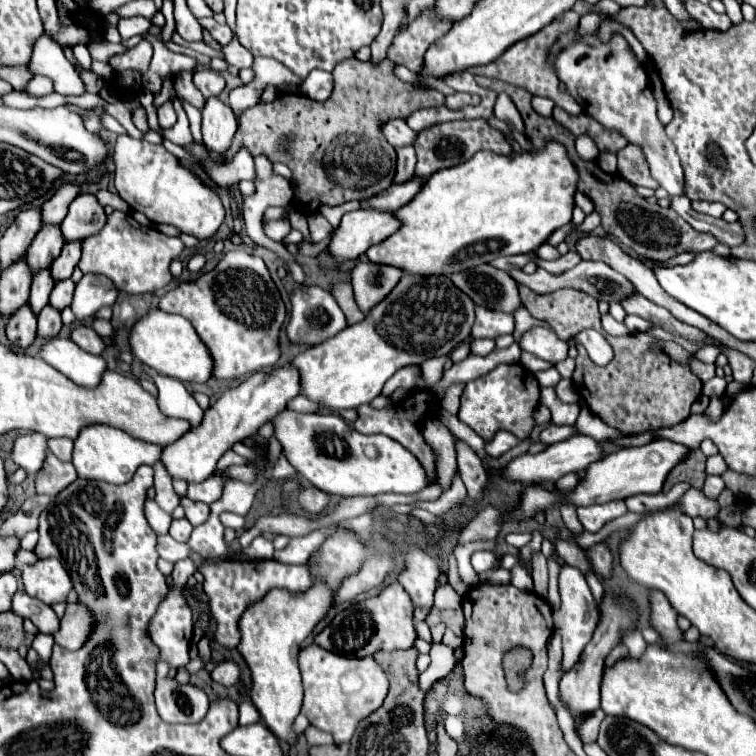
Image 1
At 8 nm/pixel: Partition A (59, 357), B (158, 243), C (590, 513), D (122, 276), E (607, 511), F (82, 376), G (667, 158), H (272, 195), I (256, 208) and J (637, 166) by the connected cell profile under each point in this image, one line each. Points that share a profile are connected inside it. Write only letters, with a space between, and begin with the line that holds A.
A F
B D
C E
G
H I
J

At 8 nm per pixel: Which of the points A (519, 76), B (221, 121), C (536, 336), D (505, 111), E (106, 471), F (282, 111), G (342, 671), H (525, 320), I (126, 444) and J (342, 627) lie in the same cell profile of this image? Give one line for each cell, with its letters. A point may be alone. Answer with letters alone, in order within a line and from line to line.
A
B
C
D
E I
F
G
H
J

